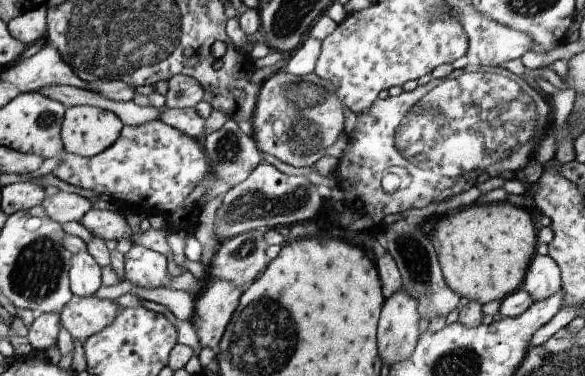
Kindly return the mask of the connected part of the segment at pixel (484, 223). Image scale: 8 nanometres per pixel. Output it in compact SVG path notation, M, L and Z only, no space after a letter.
M501 201L500 203L474 203L472 205L462 207L458 209L458 212L450 214L450 216L442 216L440 221L436 224L436 227L429 235L432 245L434 246L437 260L444 278L446 285L458 296L466 297L470 301L480 302L485 305L494 300L502 301L506 299L514 291L518 290L524 283L529 265L533 260L533 257L537 254L538 241L536 236L536 226L534 226L533 218L525 209L515 208L508 202Z

